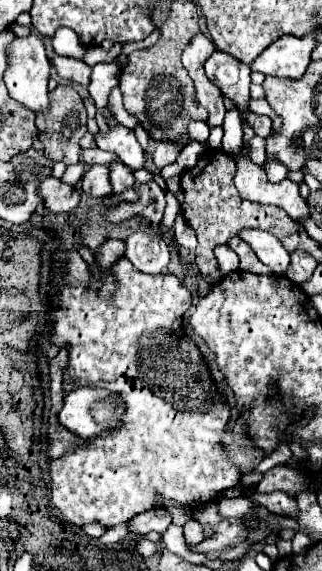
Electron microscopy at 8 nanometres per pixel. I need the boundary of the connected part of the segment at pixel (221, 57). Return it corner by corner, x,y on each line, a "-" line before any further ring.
215,50
211,58
205,62
207,78
223,92
223,96
231,98
237,110
247,112
249,100
249,84
251,84
251,70
247,64
235,60
231,54

